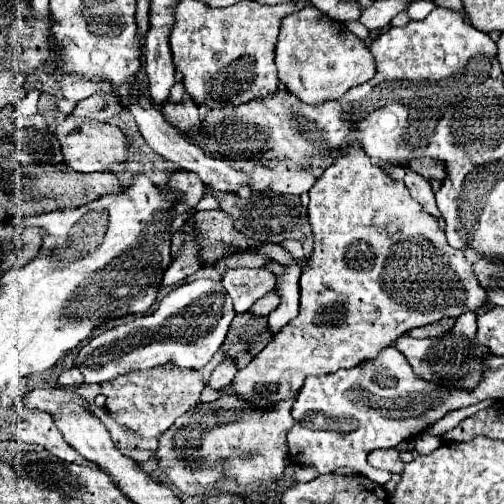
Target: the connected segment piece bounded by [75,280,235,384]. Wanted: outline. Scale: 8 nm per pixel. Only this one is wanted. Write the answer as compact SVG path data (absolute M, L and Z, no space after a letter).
M193 280L171 290L159 302L155 312L131 318L125 324L109 328L91 338L89 344L79 350L75 366L85 376L87 384L103 384L119 374L157 368L163 364L199 370L221 348L233 316L235 310L231 306L231 298L223 294L221 282Z

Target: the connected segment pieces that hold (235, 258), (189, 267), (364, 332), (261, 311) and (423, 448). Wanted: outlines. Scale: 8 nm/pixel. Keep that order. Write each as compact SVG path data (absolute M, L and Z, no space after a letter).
M243 250L243 252L237 252L233 256L227 256L227 258L219 260L215 264L215 268L219 268L221 274L223 274L223 270L227 270L227 268L241 268L241 266L245 266L245 268L259 268L259 266L265 266L267 262L271 262L267 256L263 256L259 252Z
M185 226L185 232L189 234L189 236L187 236L187 242L185 242L183 250L179 252L179 256L169 264L167 272L163 274L161 286L173 286L173 284L185 280L187 276L195 274L195 272L201 268L201 264L199 264L199 260L197 260L199 244L191 238L191 230L193 230L193 228Z
M351 144L343 156L339 156L319 178L317 182L313 184L313 188L309 190L309 222L311 222L311 228L313 228L313 236L315 236L315 250L309 258L309 270L301 274L301 280L299 280L299 286L301 286L301 308L299 308L299 314L297 318L293 318L281 332L277 332L271 342L251 360L249 366L241 368L235 376L235 382L231 384L229 392L235 392L255 404L259 404L261 408L267 408L267 406L273 406L275 402L283 400L283 398L289 398L295 390L299 390L303 386L303 380L311 374L311 376L321 376L321 374L331 374L331 372L337 372L339 368L353 368L361 362L367 362L371 358L375 358L379 354L379 350L387 348L397 336L409 332L411 328L417 328L417 326L427 326L431 322L437 322L441 318L457 318L461 316L463 312L477 312L479 308L487 306L489 298L487 298L487 290L481 288L479 280L475 278L473 274L473 268L471 264L467 262L465 254L461 250L455 250L447 244L447 238L445 238L445 232L439 228L439 222L435 216L427 214L423 210L423 206L411 196L411 192L407 190L407 186L401 182L401 180L393 180L389 178L379 166L375 166L371 162L371 158L365 154L365 150L357 144Z
M273 290L273 292L265 294L259 302L255 302L255 306L251 306L249 312L253 312L255 316L269 316L269 312L275 310L279 306L279 302L281 302L281 298L279 298L277 290Z
M419 434L419 436L415 438L415 452L417 452L417 454L421 454L421 456L425 456L425 454L435 452L441 444L443 444L443 440L441 440L441 438L437 438L437 436Z

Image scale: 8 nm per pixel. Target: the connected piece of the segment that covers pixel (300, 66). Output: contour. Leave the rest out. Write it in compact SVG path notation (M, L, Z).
M305 6L281 20L275 64L281 84L295 98L311 106L339 100L349 88L371 80L377 70L369 46L345 24L327 18L313 6Z

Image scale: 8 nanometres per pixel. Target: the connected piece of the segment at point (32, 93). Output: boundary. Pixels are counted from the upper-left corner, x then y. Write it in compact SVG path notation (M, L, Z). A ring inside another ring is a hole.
M33 88L29 90L21 100L19 100L19 110L23 114L35 114L37 112L37 100L41 96L41 90L39 88Z

